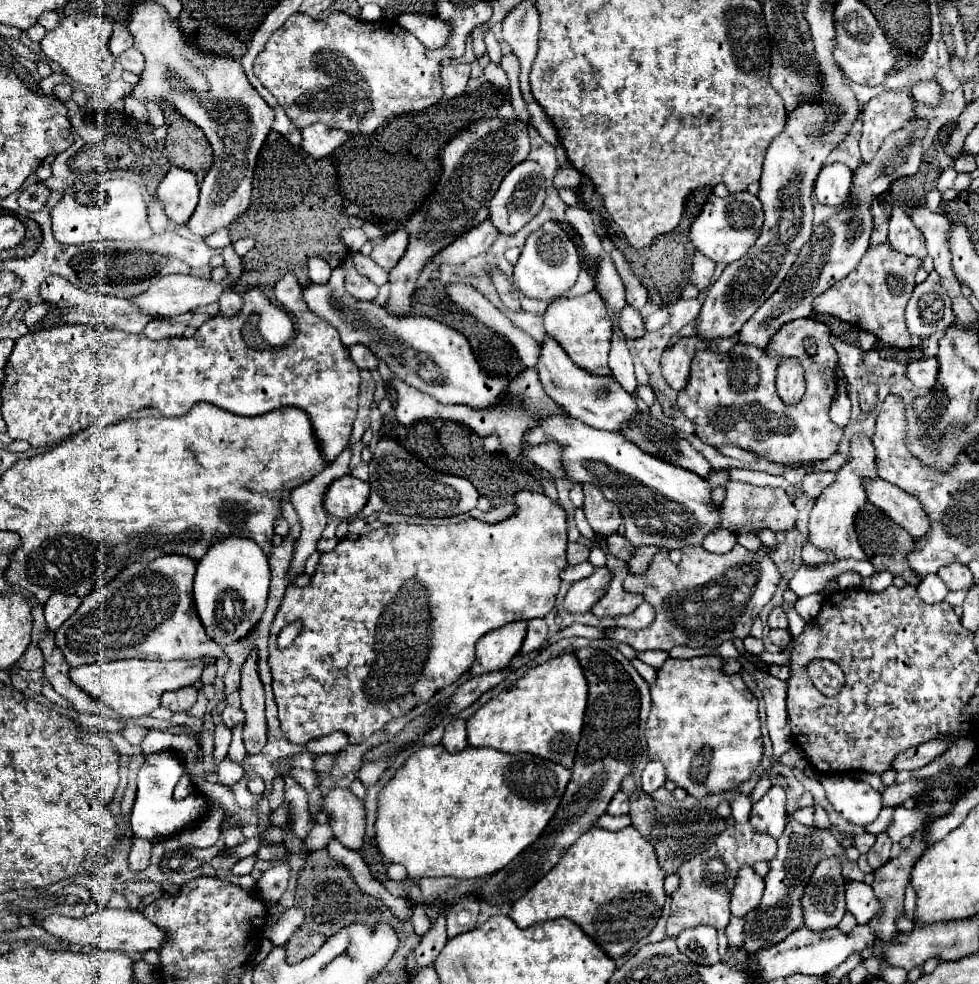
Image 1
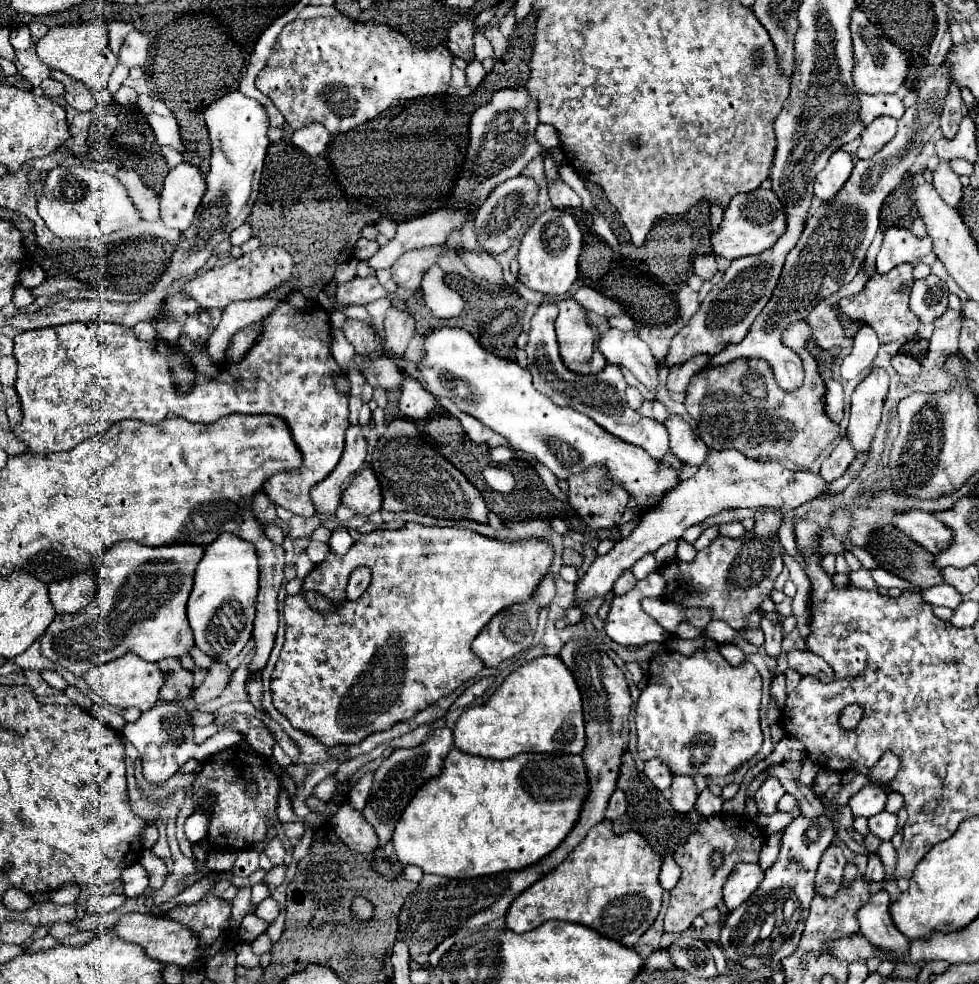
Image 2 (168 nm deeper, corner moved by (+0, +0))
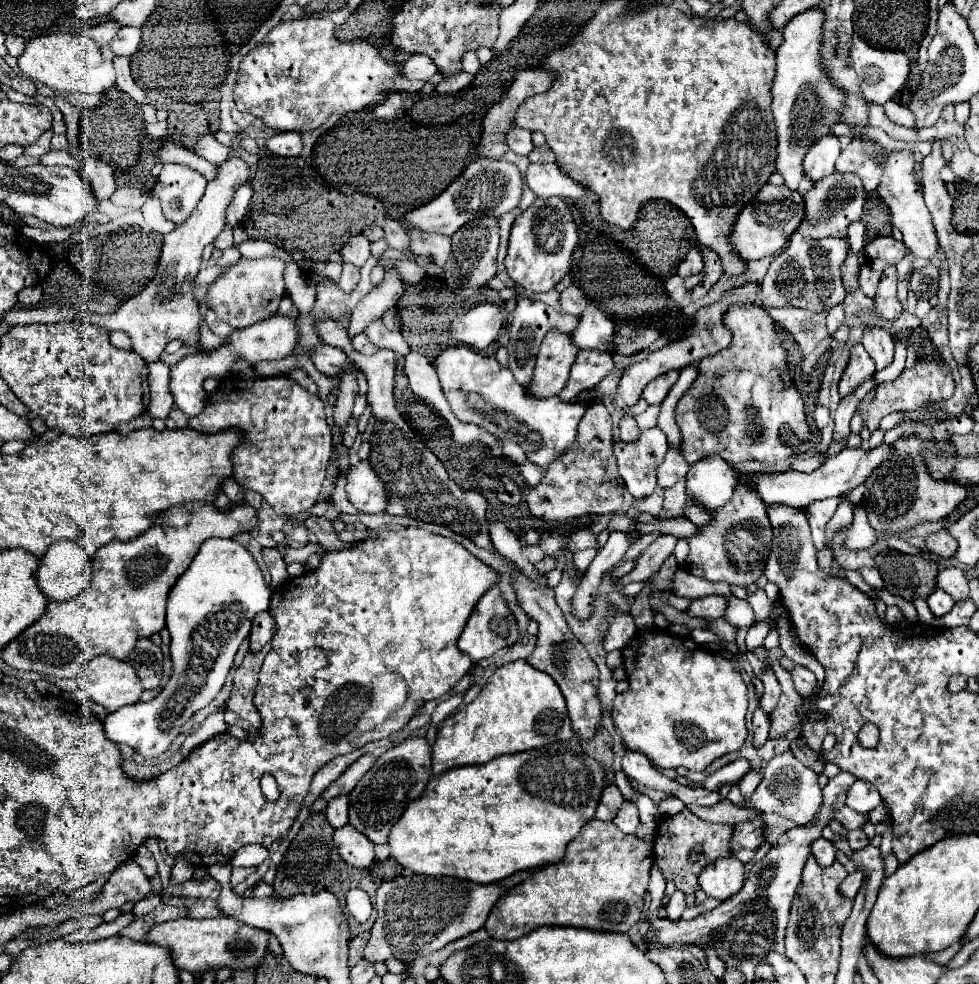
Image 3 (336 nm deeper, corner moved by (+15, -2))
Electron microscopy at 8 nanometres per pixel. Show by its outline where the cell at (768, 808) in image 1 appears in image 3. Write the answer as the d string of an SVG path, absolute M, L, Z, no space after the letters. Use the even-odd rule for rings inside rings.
M751 768L751 770L749 770L737 784L739 784L743 796L751 796L751 792L757 790L757 784L759 784L759 782L761 782L761 772Z

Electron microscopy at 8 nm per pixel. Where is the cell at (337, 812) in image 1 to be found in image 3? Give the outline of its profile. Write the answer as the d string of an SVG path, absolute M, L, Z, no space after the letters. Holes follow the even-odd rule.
M349 824L345 828L335 830L333 844L337 844L343 862L353 868L369 868L377 860L373 842L369 842L361 832L357 832Z

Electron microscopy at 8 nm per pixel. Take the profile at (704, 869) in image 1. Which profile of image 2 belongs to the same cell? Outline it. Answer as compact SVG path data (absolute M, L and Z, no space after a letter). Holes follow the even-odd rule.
M712 816L696 826L696 832L674 854L674 860L682 868L678 884L670 890L670 906L664 918L666 932L684 932L692 928L696 916L708 908L716 908L722 902L722 886L726 884L734 866L742 860L758 860L764 846L764 832L746 816L728 818Z

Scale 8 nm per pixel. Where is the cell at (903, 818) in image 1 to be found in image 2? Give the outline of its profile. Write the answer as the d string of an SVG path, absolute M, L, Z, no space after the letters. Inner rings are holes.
M880 812L872 818L868 818L868 826L874 836L880 840L892 840L892 836L898 832L898 816L890 812Z

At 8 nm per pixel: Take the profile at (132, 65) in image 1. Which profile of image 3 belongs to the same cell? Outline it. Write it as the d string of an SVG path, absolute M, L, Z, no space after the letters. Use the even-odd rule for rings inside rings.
M123 26L111 40L111 48L115 56L131 56L137 52L139 42L141 42L141 28Z

